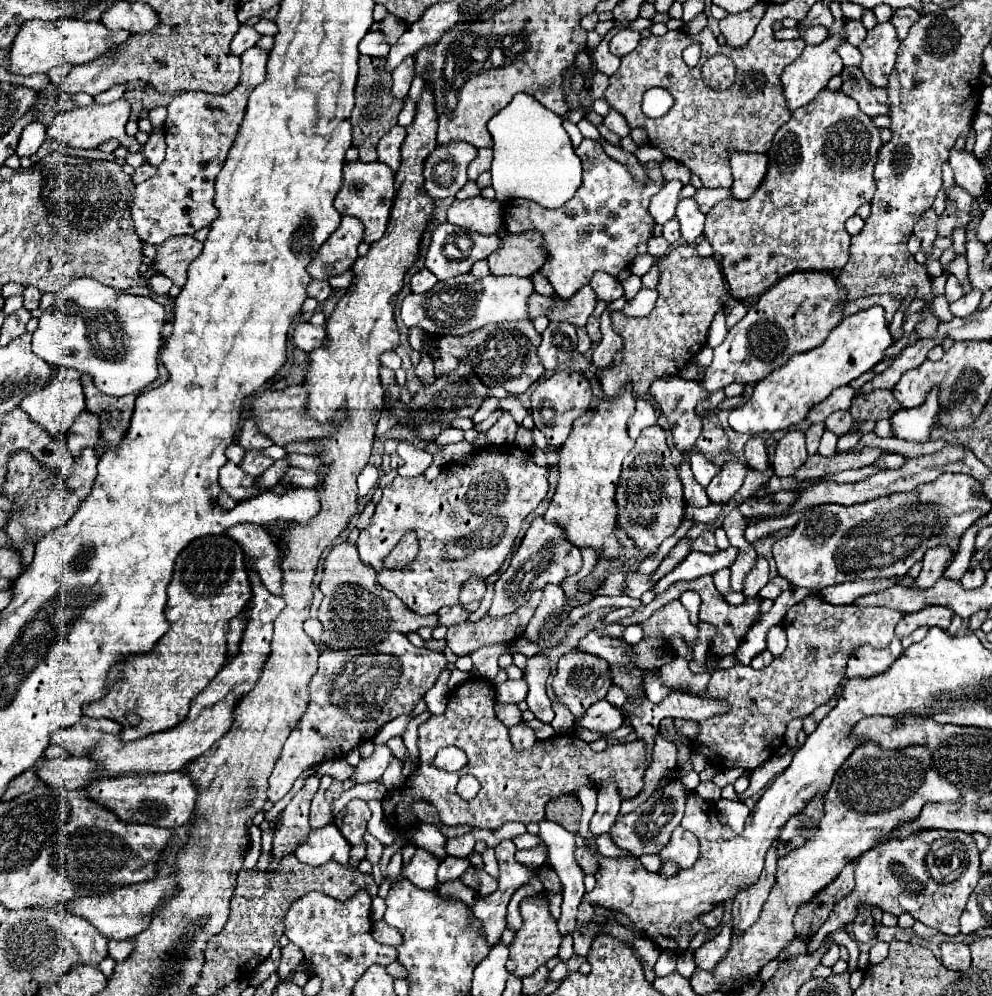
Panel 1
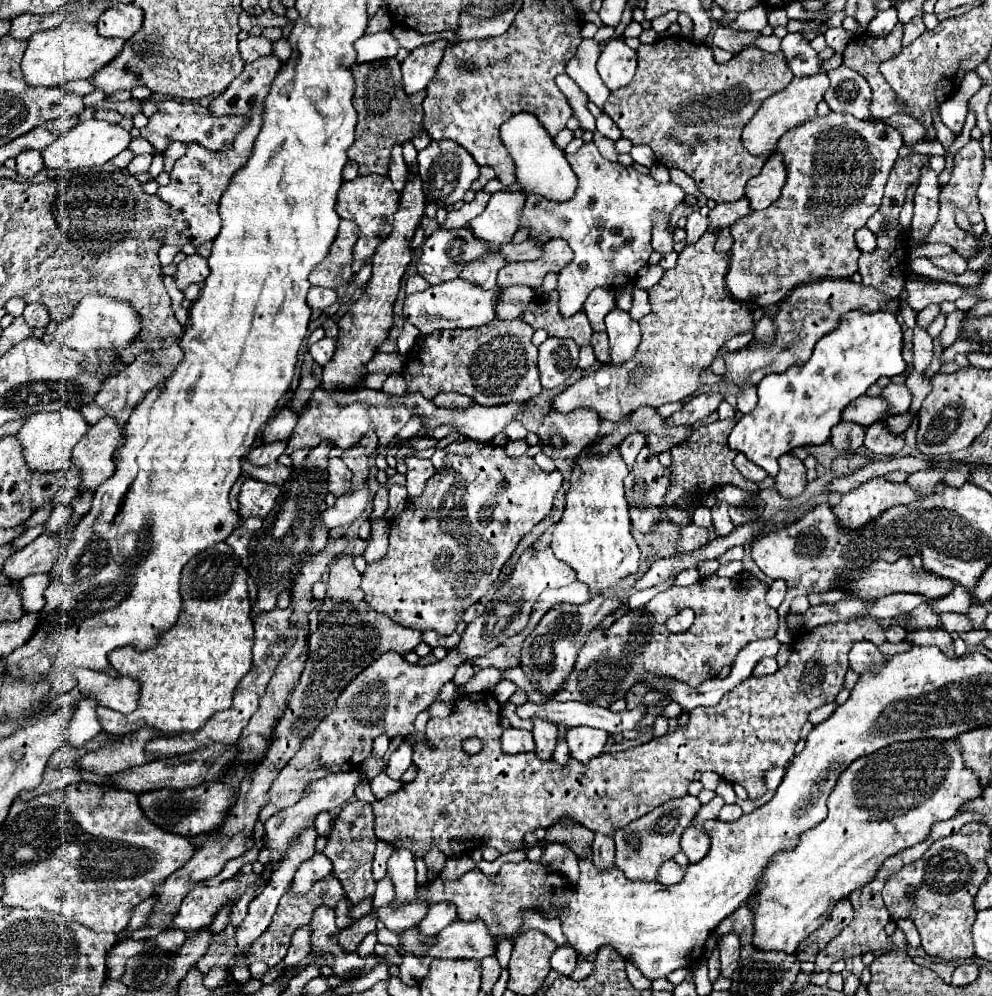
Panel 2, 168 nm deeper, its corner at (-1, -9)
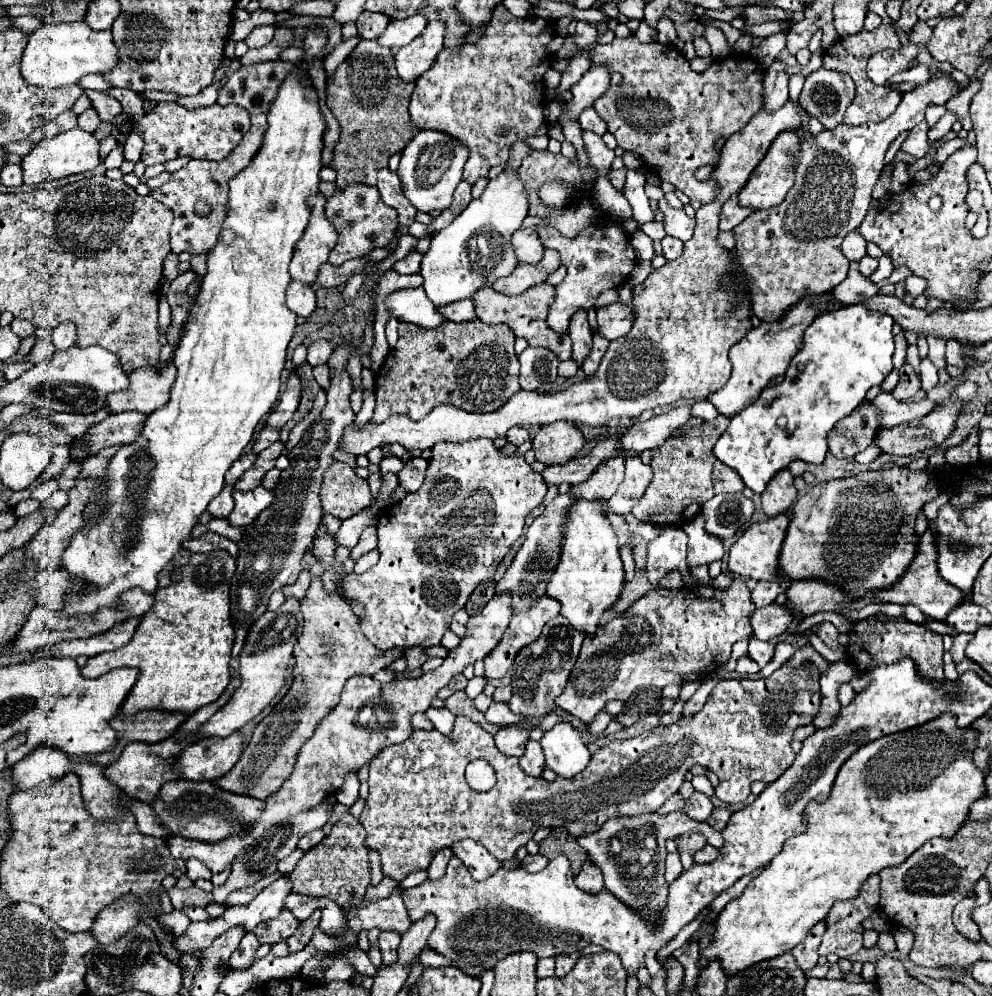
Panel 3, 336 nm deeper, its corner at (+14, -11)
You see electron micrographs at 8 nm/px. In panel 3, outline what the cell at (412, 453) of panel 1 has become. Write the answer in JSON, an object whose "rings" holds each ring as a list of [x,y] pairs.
{"rings":[[[414,457],[410,461],[404,463],[402,471],[398,473],[398,481],[400,481],[400,487],[406,491],[406,493],[412,493],[412,491],[418,491],[422,481],[424,481],[424,469],[428,467],[428,461],[422,459],[422,457]]]}

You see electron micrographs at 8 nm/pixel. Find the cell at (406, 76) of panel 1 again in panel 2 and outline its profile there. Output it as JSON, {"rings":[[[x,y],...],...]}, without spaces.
{"rings":[[[437,39],[409,53],[409,57],[401,63],[405,93],[413,95],[427,87],[427,83],[435,77],[435,71],[439,67],[439,61],[443,59],[445,47],[447,47],[447,39]]]}

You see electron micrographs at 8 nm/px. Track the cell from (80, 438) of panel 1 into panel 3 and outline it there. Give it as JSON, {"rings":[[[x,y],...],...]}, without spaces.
{"rings":[[[124,411],[108,415],[104,421],[92,425],[76,447],[86,451],[86,455],[96,455],[102,449],[132,443],[140,433],[140,425],[146,421],[146,415],[136,411]]]}

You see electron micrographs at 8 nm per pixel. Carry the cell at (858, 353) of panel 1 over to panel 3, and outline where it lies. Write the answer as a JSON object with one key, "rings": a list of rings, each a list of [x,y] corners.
{"rings":[[[846,305],[832,311],[820,313],[814,323],[806,329],[802,349],[790,359],[782,383],[766,387],[758,401],[748,405],[744,411],[736,413],[714,445],[714,455],[728,467],[736,469],[746,487],[754,493],[762,493],[766,483],[776,475],[776,471],[786,469],[790,461],[802,459],[808,463],[822,463],[828,451],[826,435],[844,415],[850,415],[862,401],[870,387],[880,385],[892,371],[894,355],[894,319],[880,311],[870,311],[864,305]]]}

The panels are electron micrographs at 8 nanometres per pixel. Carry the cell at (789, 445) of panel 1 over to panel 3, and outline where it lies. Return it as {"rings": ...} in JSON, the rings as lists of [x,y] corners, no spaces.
{"rings":[[[790,469],[778,471],[762,493],[762,511],[768,517],[786,513],[786,509],[796,501],[796,495],[798,495],[798,491],[794,487],[794,477],[792,477]]]}

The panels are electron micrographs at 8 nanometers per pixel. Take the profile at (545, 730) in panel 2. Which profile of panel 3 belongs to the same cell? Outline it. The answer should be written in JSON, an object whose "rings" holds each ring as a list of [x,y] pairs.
{"rings":[[[530,741],[530,743],[526,745],[524,755],[520,757],[520,767],[522,767],[528,775],[532,775],[532,777],[540,777],[540,773],[542,773],[542,769],[544,769],[544,751],[542,751],[540,743]]]}

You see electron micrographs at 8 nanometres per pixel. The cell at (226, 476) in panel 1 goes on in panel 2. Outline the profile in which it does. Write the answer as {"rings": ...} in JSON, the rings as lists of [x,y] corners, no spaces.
{"rings":[[[247,479],[239,493],[239,515],[243,517],[261,517],[265,519],[267,513],[273,509],[279,495],[277,485],[269,485],[257,479]]]}

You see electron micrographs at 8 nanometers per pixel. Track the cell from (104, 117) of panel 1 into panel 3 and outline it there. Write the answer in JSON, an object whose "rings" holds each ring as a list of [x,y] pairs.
{"rings":[[[74,127],[72,131],[66,131],[66,133],[60,133],[52,139],[44,139],[40,141],[34,151],[30,151],[24,159],[22,159],[22,169],[24,169],[24,183],[26,185],[36,185],[36,183],[42,183],[42,181],[50,181],[50,179],[62,179],[62,177],[68,177],[68,175],[74,175],[74,173],[84,173],[84,171],[90,171],[94,167],[100,165],[100,145],[98,145],[98,139],[80,129],[80,127]]]}

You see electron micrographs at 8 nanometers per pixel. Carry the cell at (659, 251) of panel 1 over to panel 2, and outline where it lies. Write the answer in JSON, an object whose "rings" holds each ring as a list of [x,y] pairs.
{"rings":[[[655,213],[653,221],[653,249],[667,255],[673,251],[673,233],[669,231],[669,223],[663,213]]]}

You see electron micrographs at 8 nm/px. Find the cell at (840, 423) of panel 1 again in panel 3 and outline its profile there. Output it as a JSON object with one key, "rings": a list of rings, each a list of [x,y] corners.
{"rings":[[[862,403],[828,433],[828,449],[838,459],[852,459],[872,443],[878,427],[878,413],[868,403]]]}

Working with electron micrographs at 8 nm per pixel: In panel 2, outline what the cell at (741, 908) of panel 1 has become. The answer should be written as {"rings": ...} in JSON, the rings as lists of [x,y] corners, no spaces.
{"rings":[[[729,933],[729,935],[719,937],[719,951],[721,951],[721,975],[723,975],[725,979],[731,979],[733,971],[737,969],[739,949],[741,949],[741,943],[739,943],[739,937],[737,937],[737,935]]]}

